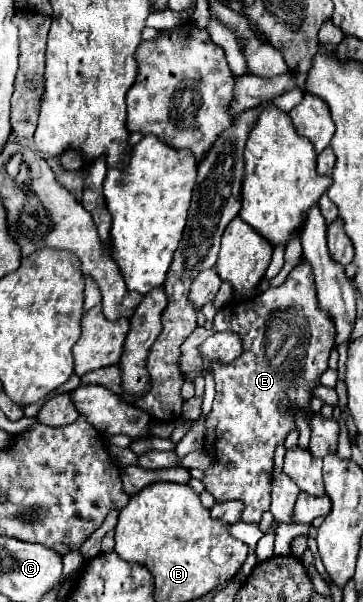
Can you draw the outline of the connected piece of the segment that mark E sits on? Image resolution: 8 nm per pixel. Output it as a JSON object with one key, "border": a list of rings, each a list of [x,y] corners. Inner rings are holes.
{"border":[[[302,260],[286,278],[282,286],[268,288],[260,296],[254,296],[246,302],[230,302],[226,304],[214,318],[212,332],[218,330],[230,330],[236,332],[242,338],[242,356],[234,360],[232,364],[216,364],[208,362],[200,356],[198,346],[208,338],[202,336],[202,328],[196,328],[180,350],[180,370],[184,380],[194,382],[198,376],[202,376],[202,370],[210,370],[216,382],[216,398],[212,404],[210,414],[204,420],[204,450],[212,458],[212,466],[204,472],[202,484],[206,490],[214,496],[216,502],[228,502],[228,500],[240,500],[244,504],[242,522],[258,524],[262,520],[262,514],[270,508],[270,482],[272,482],[272,458],[278,444],[286,440],[286,436],[296,430],[294,422],[294,408],[300,408],[306,412],[306,420],[310,420],[310,400],[314,386],[320,384],[320,376],[328,370],[328,356],[334,348],[334,324],[328,318],[326,312],[320,310],[318,298],[316,298],[316,286],[312,268]]]}

